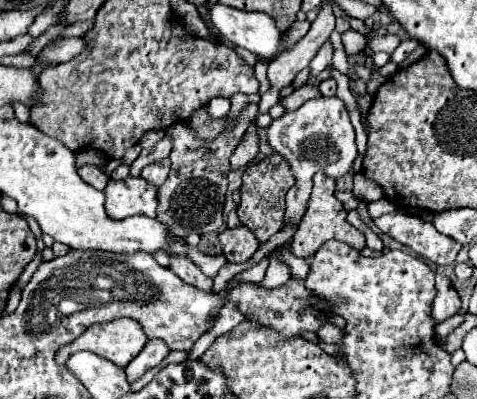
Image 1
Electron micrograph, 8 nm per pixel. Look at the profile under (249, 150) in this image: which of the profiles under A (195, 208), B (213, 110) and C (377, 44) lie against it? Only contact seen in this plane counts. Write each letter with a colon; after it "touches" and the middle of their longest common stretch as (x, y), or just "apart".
A: touches (238, 143)
B: apart
C: apart

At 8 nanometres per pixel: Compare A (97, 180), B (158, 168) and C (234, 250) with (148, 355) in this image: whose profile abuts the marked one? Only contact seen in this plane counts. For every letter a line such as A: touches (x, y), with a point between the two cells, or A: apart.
A: apart
B: apart
C: apart

